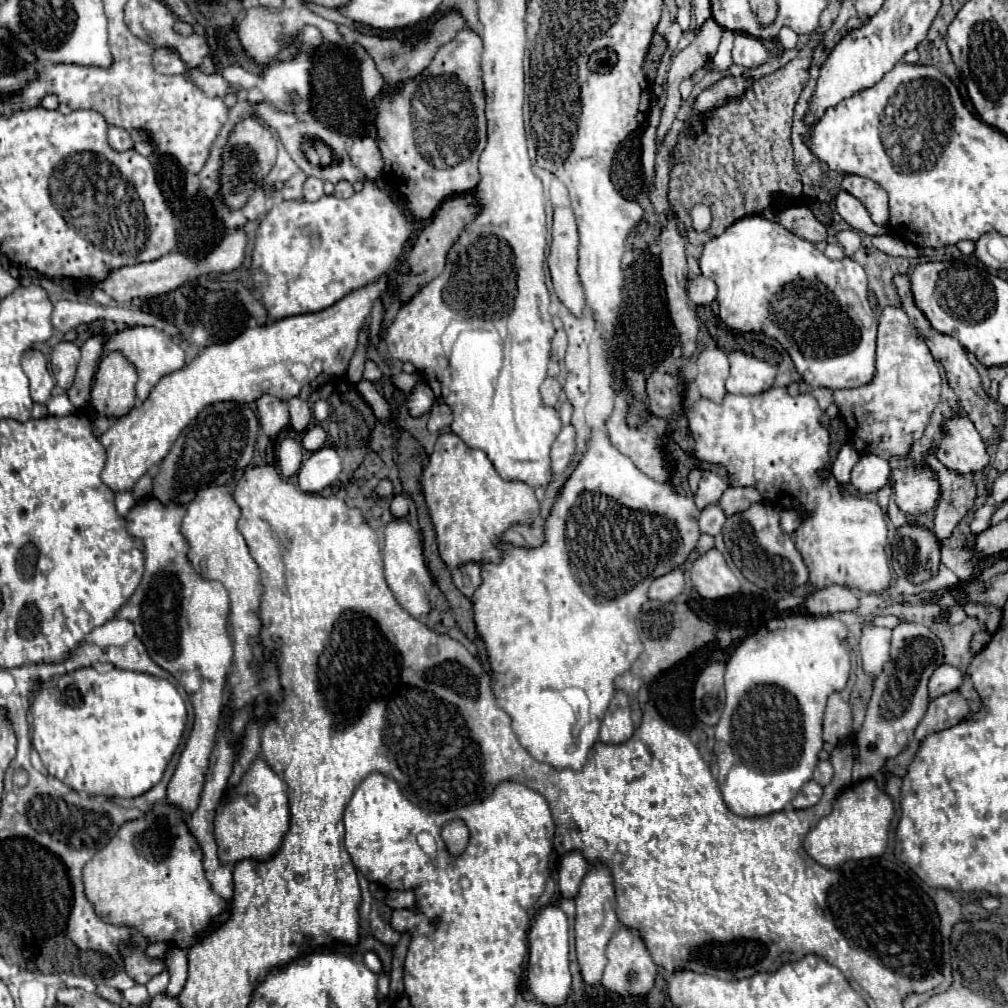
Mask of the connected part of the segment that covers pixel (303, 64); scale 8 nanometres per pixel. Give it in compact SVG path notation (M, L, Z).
M305 26L305 30L303 30L301 36L303 36L301 38L301 48L299 48L299 52L297 52L295 58L285 60L285 62L273 62L261 74L247 72L241 66L229 66L229 68L221 70L223 78L227 78L231 84L247 88L247 90L249 88L261 90L261 94L265 96L265 100L271 102L273 106L277 106L283 112L293 112L295 116L307 114L311 110L311 66L313 66L315 52L323 44L323 34L315 26Z

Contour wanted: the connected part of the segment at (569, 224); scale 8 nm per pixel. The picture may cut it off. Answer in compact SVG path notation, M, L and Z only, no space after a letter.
M555 206L553 212L553 240L551 240L551 252L547 258L549 264L549 272L553 278L553 286L555 286L555 294L557 298L573 312L573 314L581 314L585 308L585 296L583 296L583 288L577 276L577 244L579 244L579 236L577 236L577 222L573 216L573 210L569 206Z

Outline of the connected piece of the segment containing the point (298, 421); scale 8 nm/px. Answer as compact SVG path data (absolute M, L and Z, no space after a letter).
M301 398L289 400L289 416L291 416L291 428L297 432L305 432L311 424L311 406L309 402Z

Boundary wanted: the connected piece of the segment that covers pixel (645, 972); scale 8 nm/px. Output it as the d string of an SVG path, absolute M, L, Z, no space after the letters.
M621 928L607 944L605 950L607 956L607 966L603 972L603 988L607 988L609 992L617 992L621 996L631 996L631 998L639 998L651 992L653 982L655 982L655 974L657 974L657 964L651 960L641 936L637 930L629 930L629 928Z

